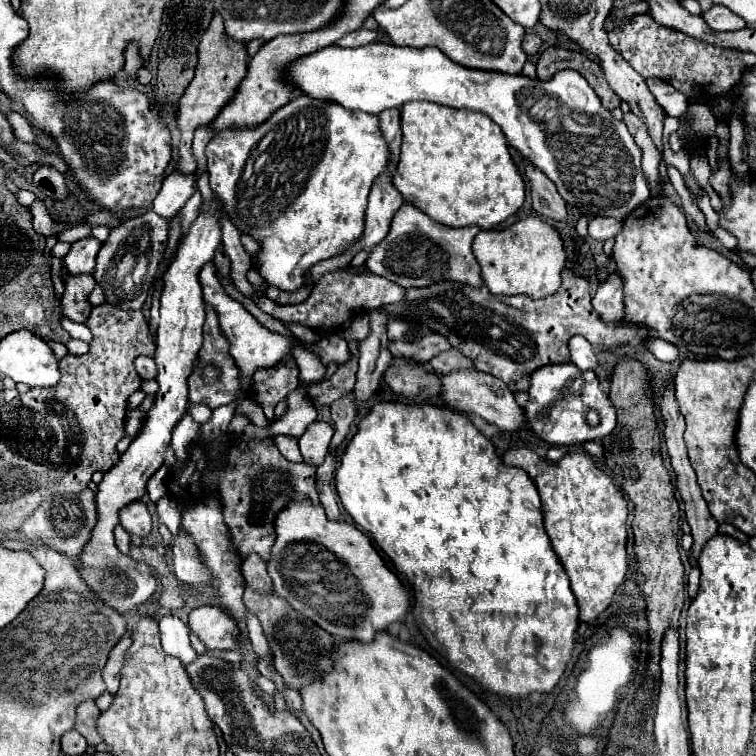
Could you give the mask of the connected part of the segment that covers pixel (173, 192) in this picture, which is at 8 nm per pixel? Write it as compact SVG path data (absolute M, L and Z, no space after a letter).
M173 171L165 177L165 183L159 191L159 195L153 201L153 211L157 215L163 215L171 219L175 213L181 213L185 203L195 193L195 175L183 175Z

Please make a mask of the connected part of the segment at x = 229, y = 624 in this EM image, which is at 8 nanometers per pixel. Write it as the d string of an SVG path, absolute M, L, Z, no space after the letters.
M207 605L193 609L187 625L207 649L227 651L239 645L239 627L235 625L235 619L221 607Z

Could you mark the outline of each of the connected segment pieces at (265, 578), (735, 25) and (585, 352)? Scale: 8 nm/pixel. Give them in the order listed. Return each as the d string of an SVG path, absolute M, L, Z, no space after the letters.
M251 553L249 557L245 557L241 571L243 571L243 577L245 577L245 581L247 581L247 585L249 585L251 589L255 589L255 591L259 591L259 593L269 593L269 591L273 591L271 577L269 577L269 573L267 573L267 569L265 569L265 561L263 561L259 555Z
M713 5L707 13L703 13L703 17L707 23L711 23L711 27L715 31L739 31L747 25L739 15L731 13L727 7L719 7L719 5Z
M571 337L569 339L569 353L571 353L571 363L579 365L579 369L595 369L597 367L597 353L595 347L585 339L585 337Z

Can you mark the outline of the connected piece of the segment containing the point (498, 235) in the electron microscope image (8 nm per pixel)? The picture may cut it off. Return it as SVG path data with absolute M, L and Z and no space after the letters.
M527 217L503 231L481 231L473 241L473 255L481 267L481 279L493 295L527 295L541 299L561 285L565 251L559 233L539 217Z

